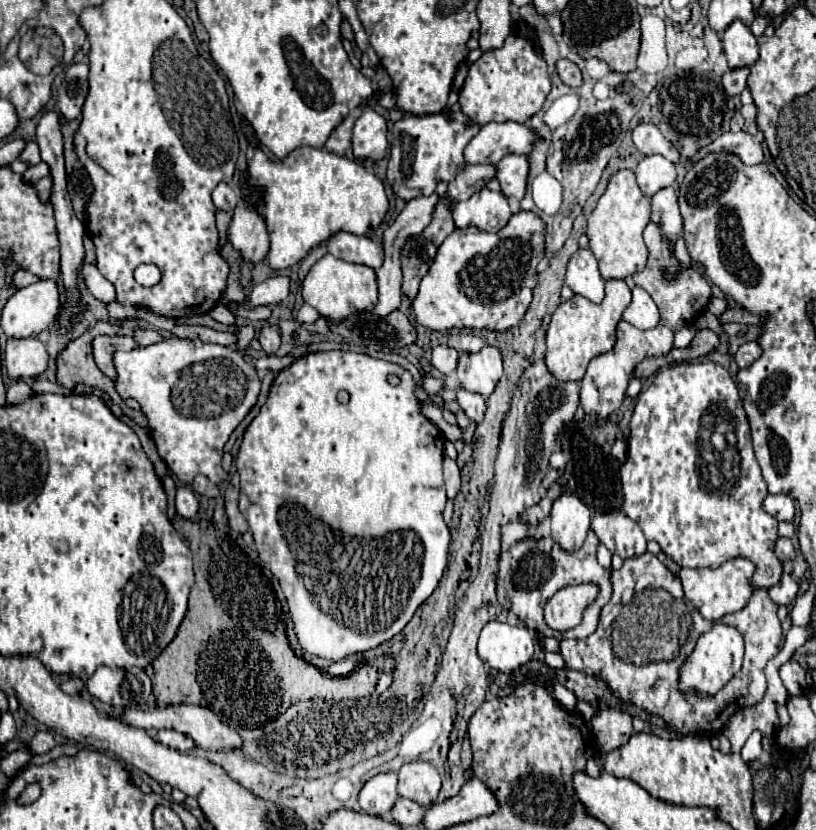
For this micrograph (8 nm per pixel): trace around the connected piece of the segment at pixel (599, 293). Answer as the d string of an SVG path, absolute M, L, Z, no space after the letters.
M584 248L572 254L568 272L566 272L566 286L578 296L588 298L590 302L598 304L604 298L604 280L598 270L598 262L594 254Z

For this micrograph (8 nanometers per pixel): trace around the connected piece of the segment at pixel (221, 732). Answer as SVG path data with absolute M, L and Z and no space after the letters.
M178 704L178 706L166 706L164 710L126 710L122 716L118 716L122 722L130 724L130 726L136 726L136 728L144 728L144 730L162 730L162 728L172 728L172 730L178 730L182 734L188 734L192 736L192 740L204 748L204 750L214 750L214 752L220 752L220 750L236 750L242 746L242 738L240 734L230 728L228 724L224 724L210 708L202 708L202 706L186 706L186 704Z

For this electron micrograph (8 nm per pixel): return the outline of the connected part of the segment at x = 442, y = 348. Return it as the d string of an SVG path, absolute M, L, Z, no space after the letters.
M438 344L432 352L432 366L442 372L444 376L450 376L456 370L458 362L458 352L446 344Z

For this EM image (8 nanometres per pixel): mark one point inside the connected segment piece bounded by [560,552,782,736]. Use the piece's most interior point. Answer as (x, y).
(647, 629)

